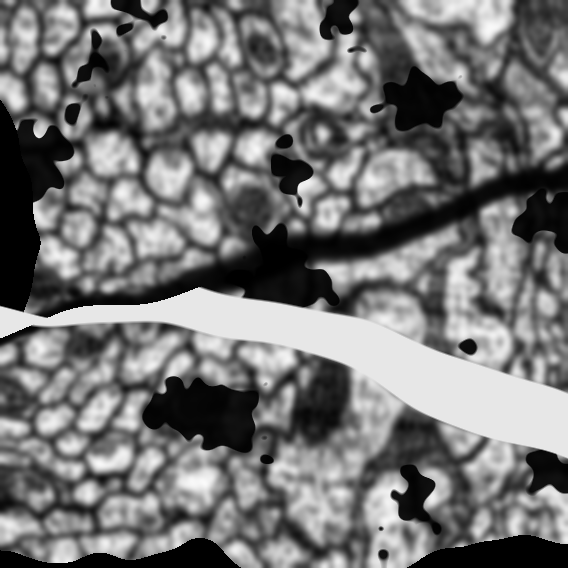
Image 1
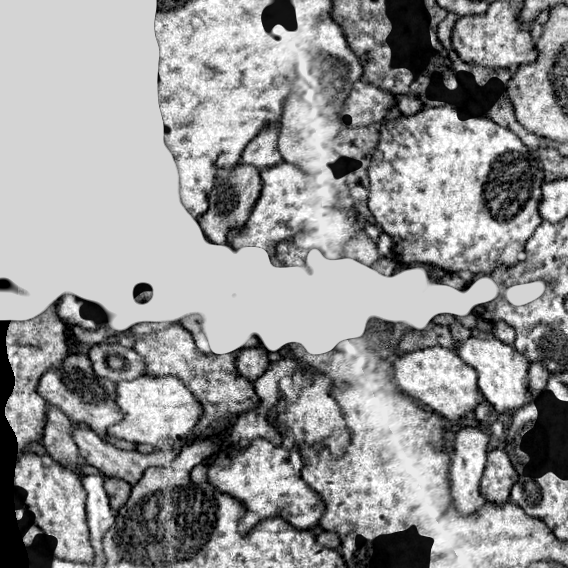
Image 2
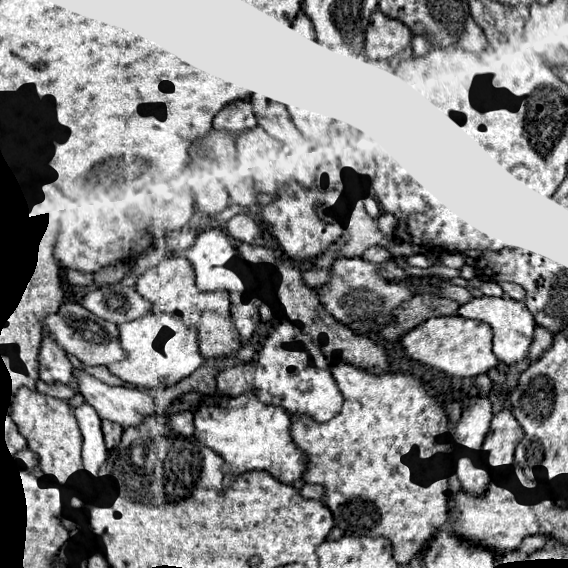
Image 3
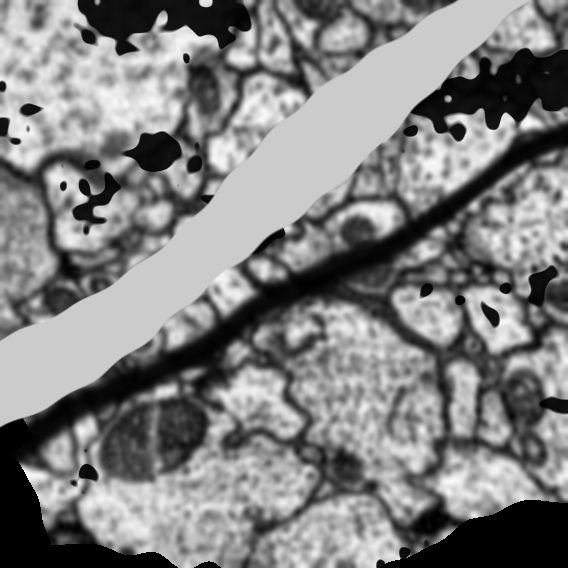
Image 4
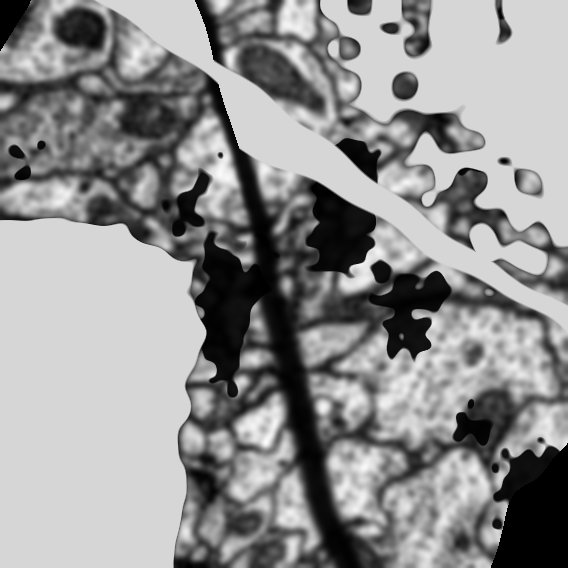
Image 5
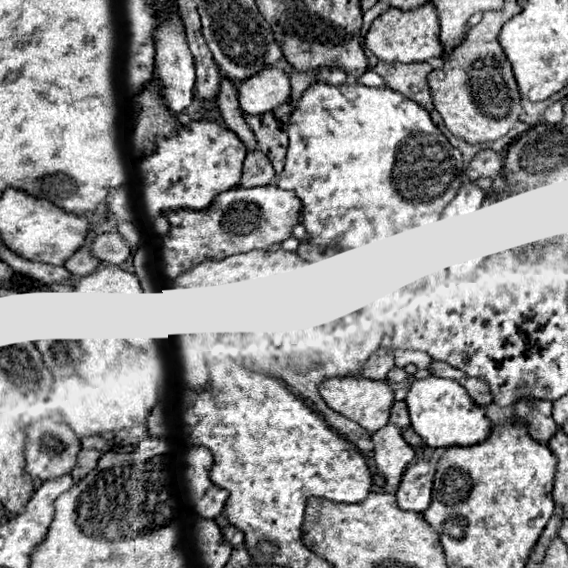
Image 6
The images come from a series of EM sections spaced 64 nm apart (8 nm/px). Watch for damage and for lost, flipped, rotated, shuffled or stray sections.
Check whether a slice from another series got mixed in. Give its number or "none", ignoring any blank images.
1

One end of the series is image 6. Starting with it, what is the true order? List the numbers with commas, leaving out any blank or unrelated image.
6, 4, 2, 3, 5

